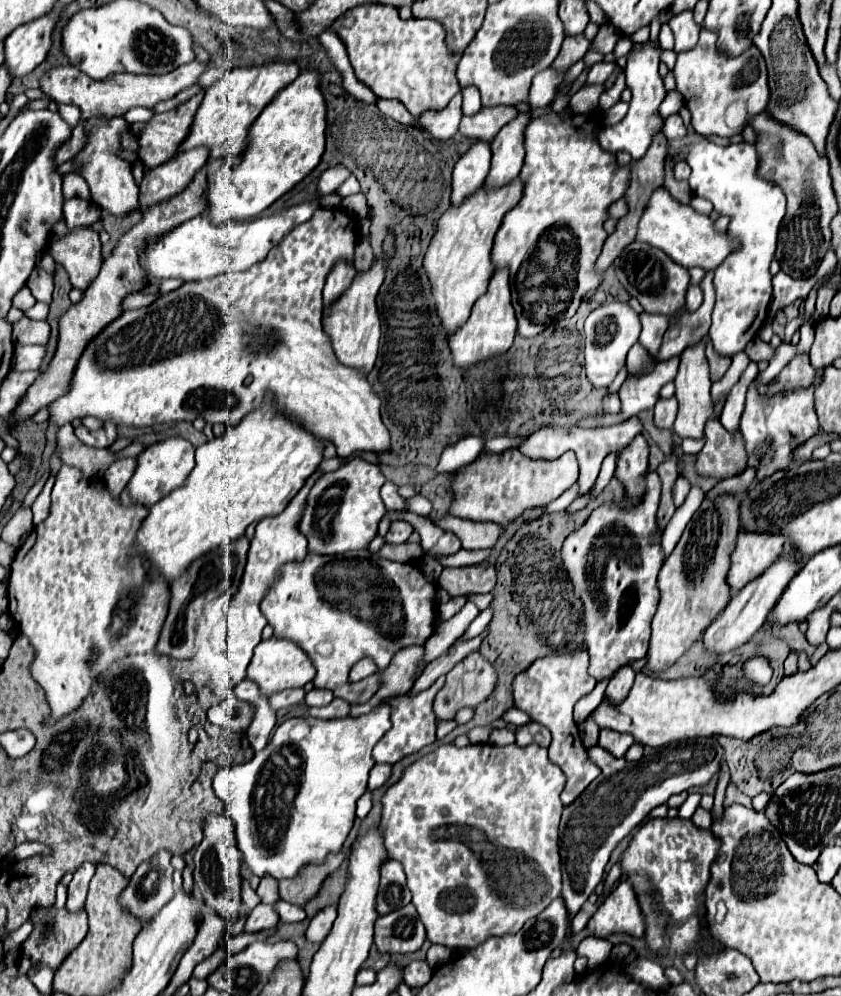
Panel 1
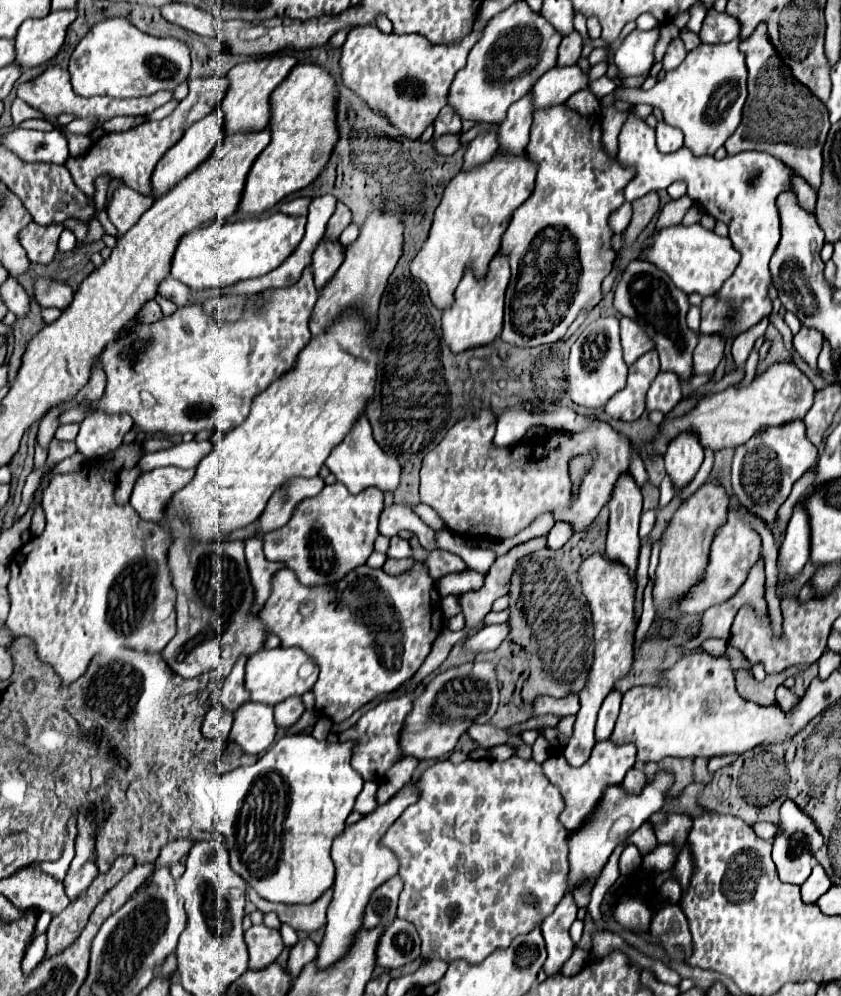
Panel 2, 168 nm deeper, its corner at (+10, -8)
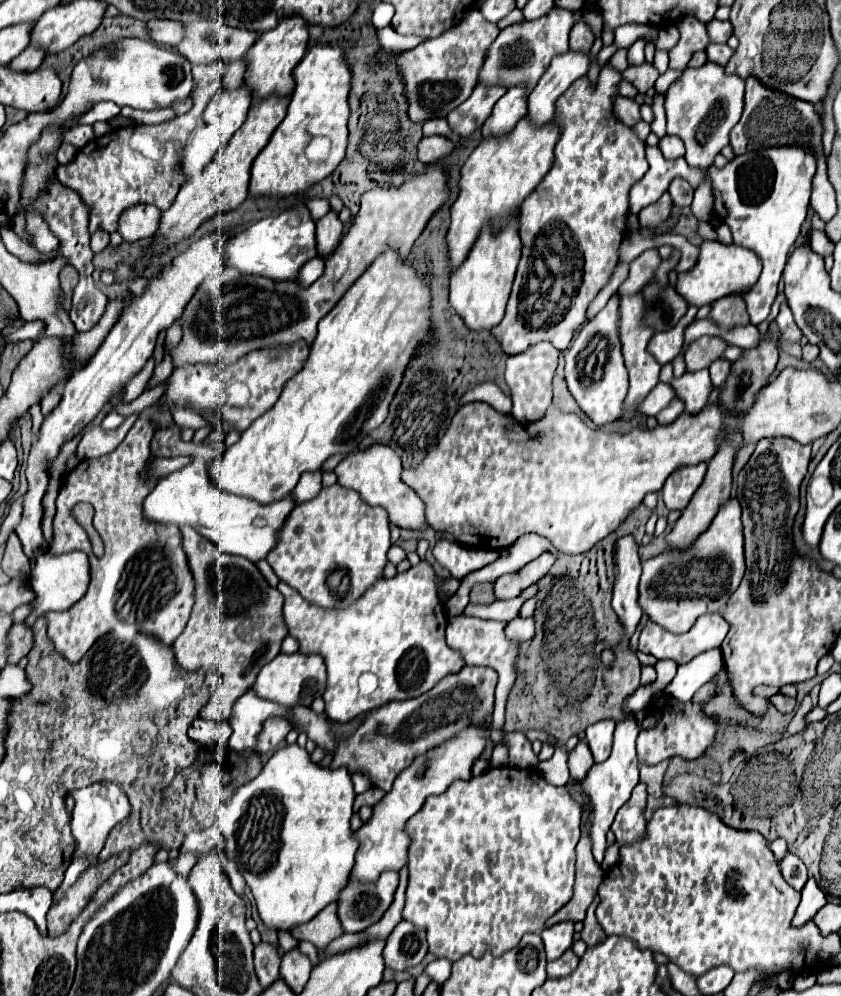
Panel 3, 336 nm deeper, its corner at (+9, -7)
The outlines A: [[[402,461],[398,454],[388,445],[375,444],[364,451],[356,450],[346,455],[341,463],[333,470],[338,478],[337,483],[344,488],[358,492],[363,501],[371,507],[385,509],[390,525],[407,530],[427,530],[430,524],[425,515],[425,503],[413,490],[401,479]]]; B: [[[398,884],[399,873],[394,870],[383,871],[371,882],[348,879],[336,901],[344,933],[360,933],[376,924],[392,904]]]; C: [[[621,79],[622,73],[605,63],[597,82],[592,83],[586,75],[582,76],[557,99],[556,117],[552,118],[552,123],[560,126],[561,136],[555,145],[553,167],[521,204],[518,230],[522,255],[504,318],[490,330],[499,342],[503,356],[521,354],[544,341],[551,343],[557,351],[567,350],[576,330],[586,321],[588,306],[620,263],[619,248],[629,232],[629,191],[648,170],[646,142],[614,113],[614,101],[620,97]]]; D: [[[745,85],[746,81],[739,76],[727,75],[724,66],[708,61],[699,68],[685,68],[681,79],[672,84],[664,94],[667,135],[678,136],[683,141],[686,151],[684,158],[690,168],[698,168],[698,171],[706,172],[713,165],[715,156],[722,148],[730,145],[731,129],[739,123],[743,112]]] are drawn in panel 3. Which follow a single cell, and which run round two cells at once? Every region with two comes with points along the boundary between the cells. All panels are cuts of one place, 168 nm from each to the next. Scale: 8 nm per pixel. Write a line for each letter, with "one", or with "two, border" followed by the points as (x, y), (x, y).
A: one
B: one
C: one
D: one

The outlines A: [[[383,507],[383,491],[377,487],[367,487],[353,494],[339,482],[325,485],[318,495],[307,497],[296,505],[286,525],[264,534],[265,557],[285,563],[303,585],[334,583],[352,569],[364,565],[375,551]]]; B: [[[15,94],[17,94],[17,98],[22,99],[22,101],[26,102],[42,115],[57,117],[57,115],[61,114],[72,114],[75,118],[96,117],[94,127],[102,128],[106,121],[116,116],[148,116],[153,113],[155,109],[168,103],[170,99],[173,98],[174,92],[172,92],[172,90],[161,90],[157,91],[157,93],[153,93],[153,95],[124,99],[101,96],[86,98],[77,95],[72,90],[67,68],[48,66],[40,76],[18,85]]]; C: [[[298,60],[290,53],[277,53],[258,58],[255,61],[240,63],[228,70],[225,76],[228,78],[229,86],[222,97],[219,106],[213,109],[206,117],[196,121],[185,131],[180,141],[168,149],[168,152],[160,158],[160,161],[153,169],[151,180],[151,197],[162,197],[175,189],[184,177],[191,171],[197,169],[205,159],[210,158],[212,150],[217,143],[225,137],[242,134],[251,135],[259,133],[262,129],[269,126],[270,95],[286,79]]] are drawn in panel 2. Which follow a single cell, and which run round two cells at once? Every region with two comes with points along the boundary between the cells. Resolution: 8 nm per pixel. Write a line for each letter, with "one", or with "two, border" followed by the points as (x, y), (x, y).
A: one
B: one
C: two, border (218, 106), (222, 113), (222, 127), (225, 136)

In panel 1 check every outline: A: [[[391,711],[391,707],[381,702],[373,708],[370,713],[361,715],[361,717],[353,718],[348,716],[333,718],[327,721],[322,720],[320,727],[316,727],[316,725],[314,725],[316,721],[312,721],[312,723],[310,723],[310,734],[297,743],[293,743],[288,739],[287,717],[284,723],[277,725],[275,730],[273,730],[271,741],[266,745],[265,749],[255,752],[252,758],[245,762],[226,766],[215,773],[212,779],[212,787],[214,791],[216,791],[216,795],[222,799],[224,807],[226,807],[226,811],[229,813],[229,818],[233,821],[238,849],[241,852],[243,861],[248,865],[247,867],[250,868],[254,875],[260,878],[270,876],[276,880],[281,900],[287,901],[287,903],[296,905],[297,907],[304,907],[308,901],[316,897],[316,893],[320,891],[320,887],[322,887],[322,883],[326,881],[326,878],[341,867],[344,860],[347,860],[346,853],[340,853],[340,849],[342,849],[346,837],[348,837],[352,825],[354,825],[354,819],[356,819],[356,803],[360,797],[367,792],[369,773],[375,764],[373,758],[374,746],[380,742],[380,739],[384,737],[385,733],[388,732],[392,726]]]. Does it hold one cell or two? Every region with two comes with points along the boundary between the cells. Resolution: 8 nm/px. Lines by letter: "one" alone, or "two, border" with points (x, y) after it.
A: two, border (339, 852), (331, 853), (319, 864), (309, 863), (291, 878), (281, 878), (276, 881)

